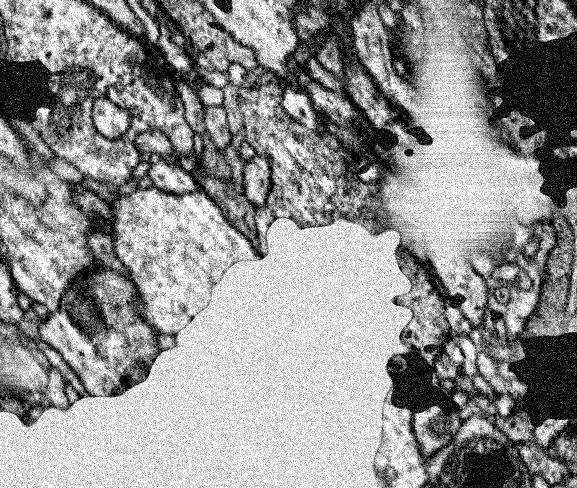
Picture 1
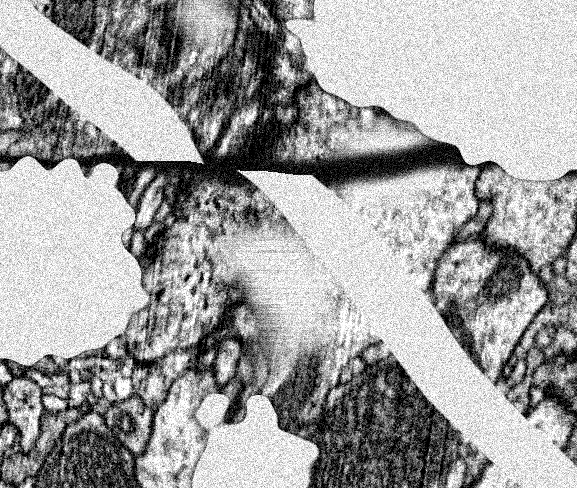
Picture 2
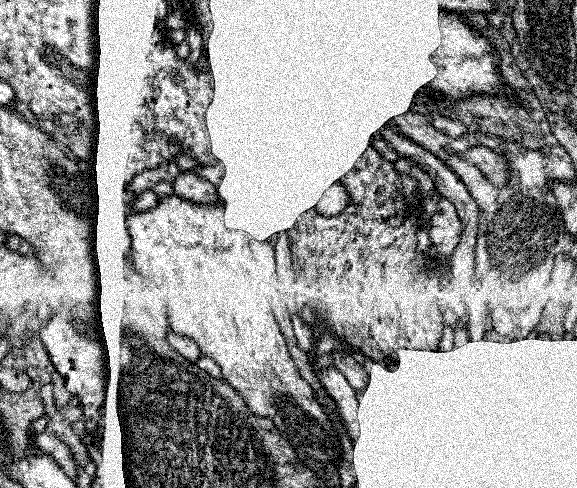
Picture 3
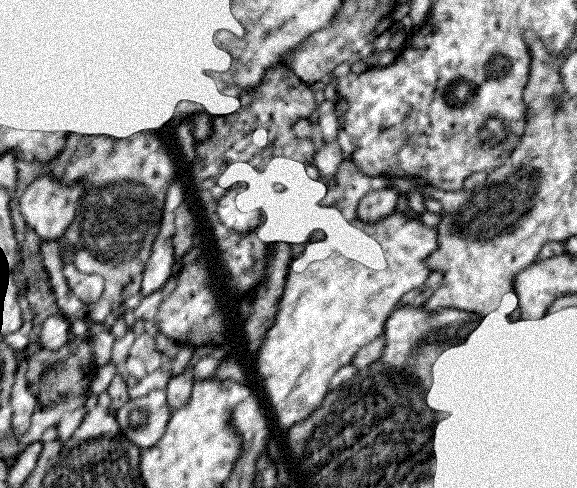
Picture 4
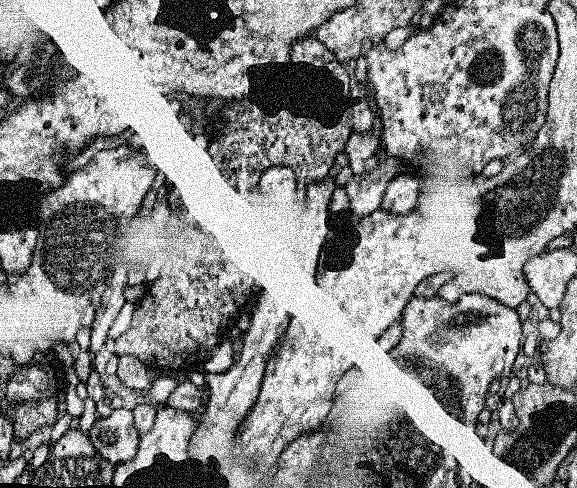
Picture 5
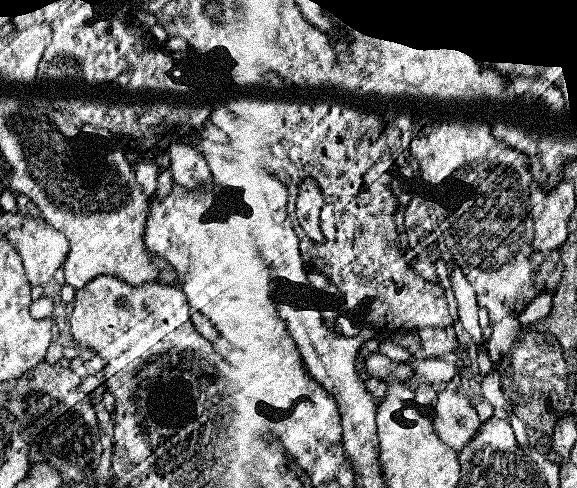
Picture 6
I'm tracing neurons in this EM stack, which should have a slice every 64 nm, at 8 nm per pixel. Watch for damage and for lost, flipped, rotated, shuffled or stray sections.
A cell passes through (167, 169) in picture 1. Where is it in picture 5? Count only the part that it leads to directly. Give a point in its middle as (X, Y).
(401, 197)

